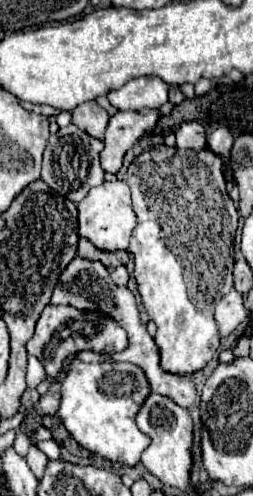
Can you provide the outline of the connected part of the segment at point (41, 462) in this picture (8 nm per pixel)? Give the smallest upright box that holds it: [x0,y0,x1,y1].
[26,446,48,478]

